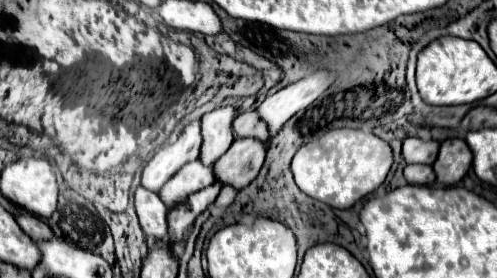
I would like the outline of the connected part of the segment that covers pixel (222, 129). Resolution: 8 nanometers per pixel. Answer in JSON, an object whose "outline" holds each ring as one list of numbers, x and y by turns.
{"outline":[[221,105,201,119,201,133,203,133,203,147,201,159,205,165,217,161,231,145,233,137,233,119,239,115,239,109,233,105]]}

